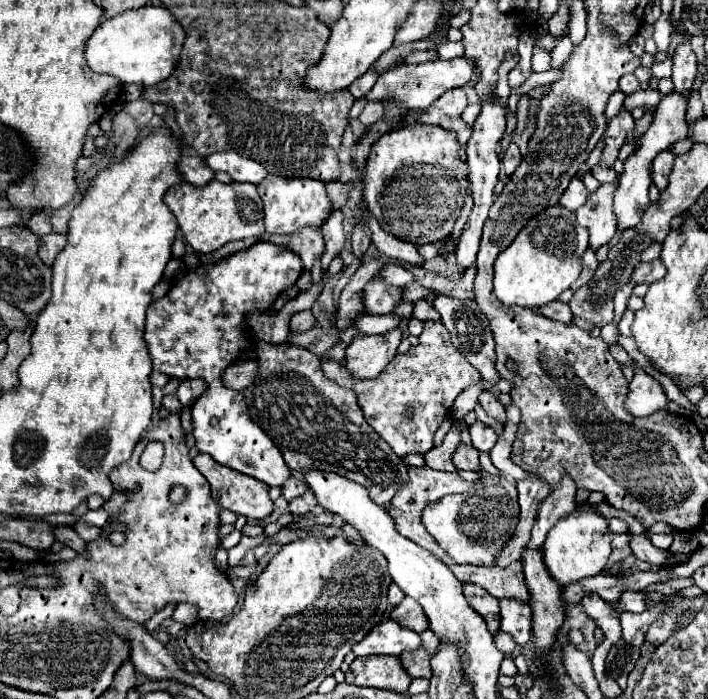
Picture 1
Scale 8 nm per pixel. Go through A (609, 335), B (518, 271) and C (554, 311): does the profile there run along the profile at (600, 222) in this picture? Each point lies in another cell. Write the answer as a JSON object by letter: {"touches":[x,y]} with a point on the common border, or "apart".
{"A":"apart","B":{"touches":[583,226]},"C":"apart"}

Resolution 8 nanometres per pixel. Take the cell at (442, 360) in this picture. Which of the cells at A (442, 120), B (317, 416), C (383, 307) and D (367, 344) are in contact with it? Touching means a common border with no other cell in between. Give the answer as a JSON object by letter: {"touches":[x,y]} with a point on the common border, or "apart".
{"A":"apart","B":{"touches":[361,410]},"C":"apart","D":{"touches":[370,379]}}

